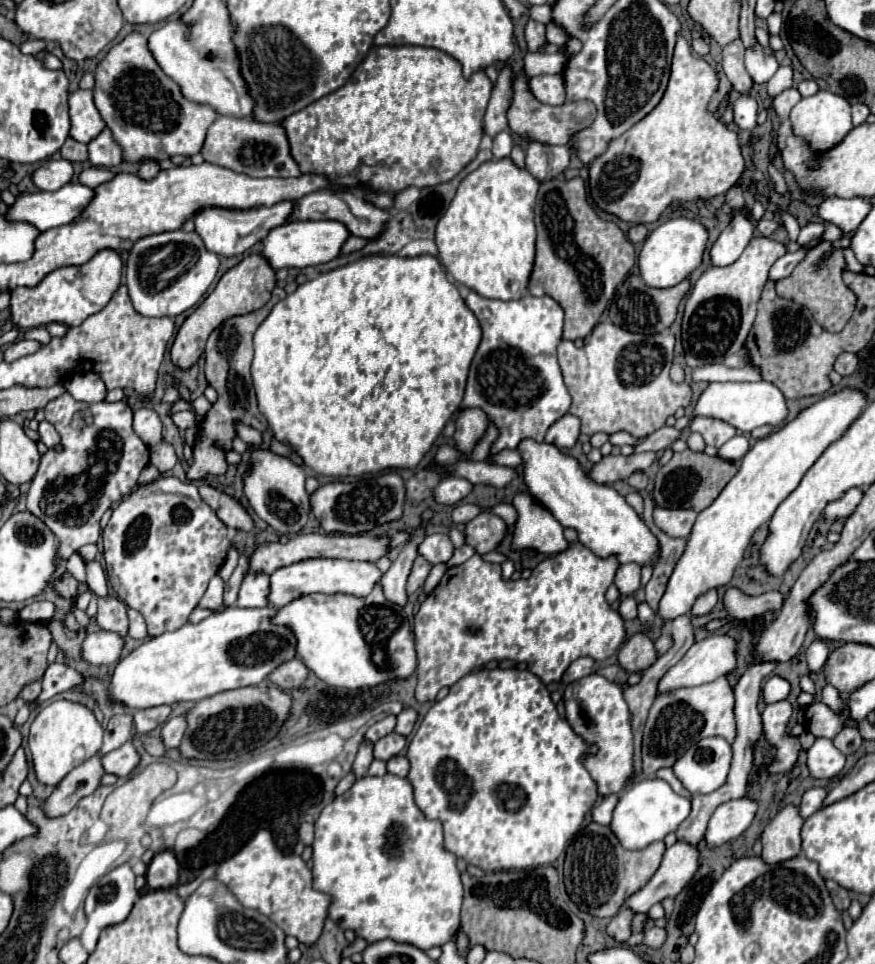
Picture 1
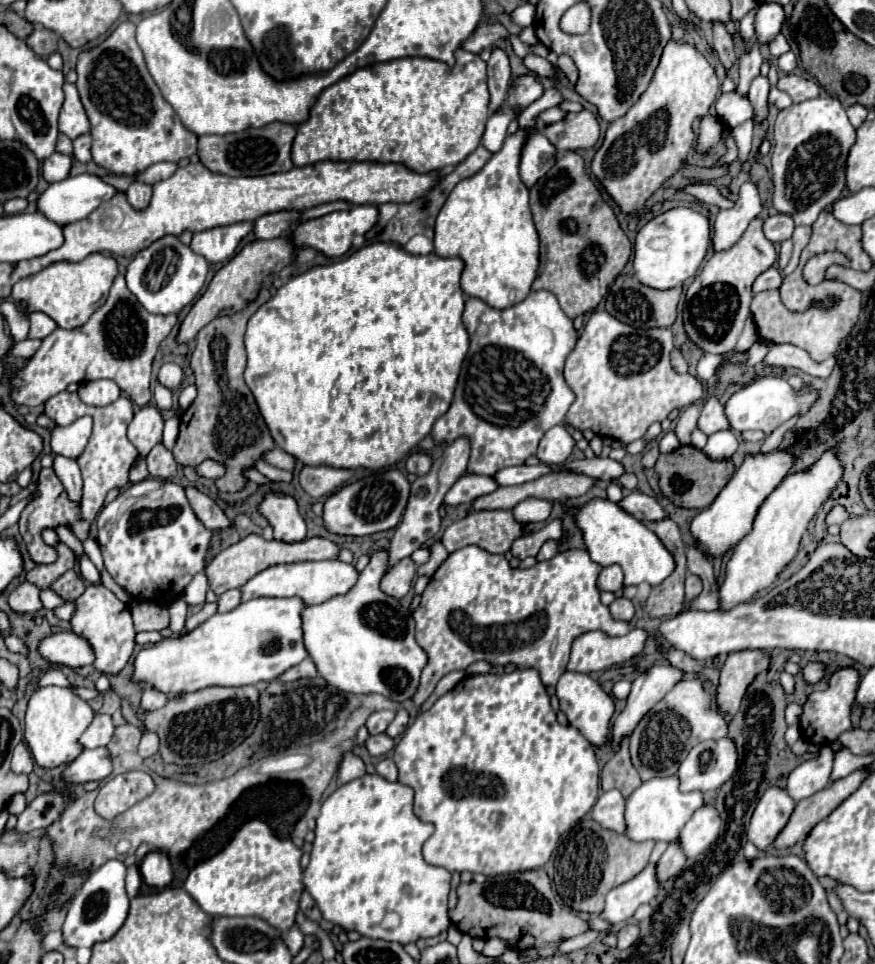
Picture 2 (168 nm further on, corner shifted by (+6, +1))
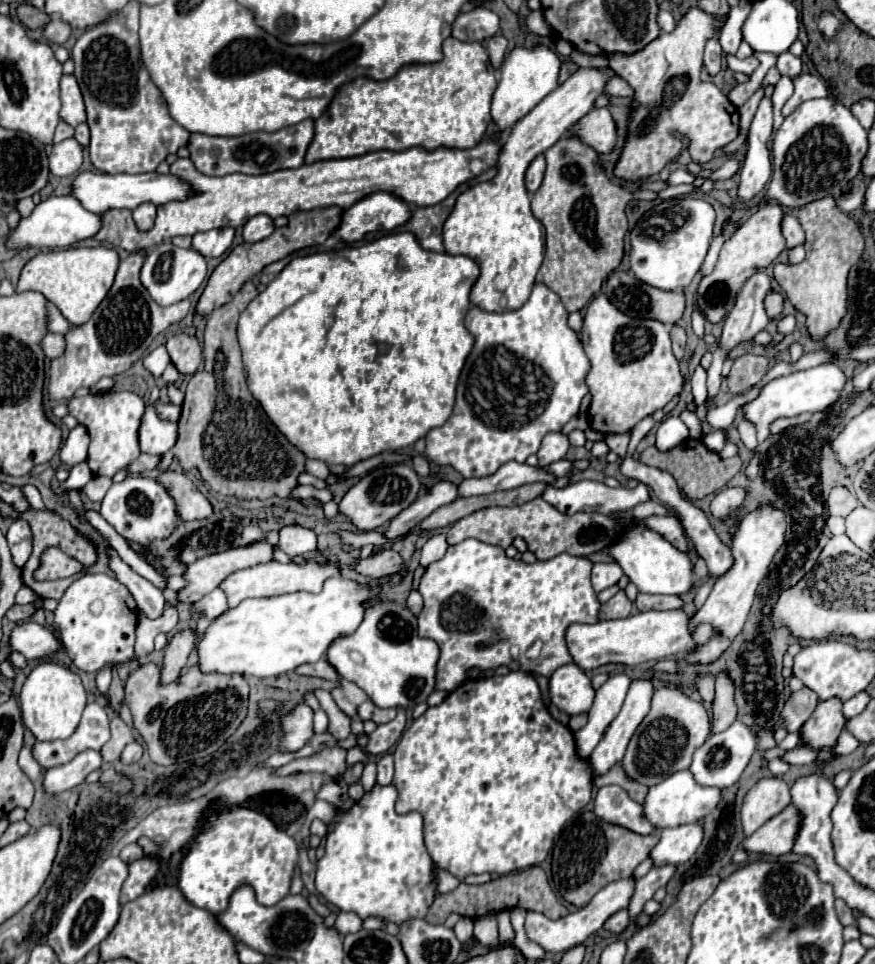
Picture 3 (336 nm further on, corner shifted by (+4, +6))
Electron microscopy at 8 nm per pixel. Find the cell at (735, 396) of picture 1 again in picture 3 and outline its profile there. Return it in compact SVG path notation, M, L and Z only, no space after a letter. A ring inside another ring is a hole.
M826 363L826 365L814 367L814 369L806 369L806 371L798 371L798 373L792 373L788 377L780 377L780 379L770 381L752 403L746 403L742 407L742 413L748 421L758 425L756 427L758 443L762 443L768 437L768 427L774 419L794 417L800 413L816 413L816 411L830 407L840 397L846 381L848 381L848 377L834 363Z

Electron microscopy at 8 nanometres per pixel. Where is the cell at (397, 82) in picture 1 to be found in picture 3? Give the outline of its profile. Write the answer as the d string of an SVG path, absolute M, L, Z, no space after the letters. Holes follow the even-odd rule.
M448 37L442 47L442 61L430 65L406 65L402 67L392 79L386 81L372 81L358 77L352 83L346 83L330 111L326 111L320 119L316 119L316 133L306 153L306 163L326 161L326 159L348 159L358 157L370 151L404 151L410 147L424 147L424 149L472 149L480 143L488 123L490 123L490 103L494 89L498 87L496 71L490 63L490 57L482 43L464 43L454 37Z

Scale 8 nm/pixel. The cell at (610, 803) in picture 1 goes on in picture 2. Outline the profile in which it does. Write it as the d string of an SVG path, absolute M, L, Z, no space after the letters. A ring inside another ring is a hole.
M618 790L602 792L592 808L592 818L606 830L624 832L624 798Z

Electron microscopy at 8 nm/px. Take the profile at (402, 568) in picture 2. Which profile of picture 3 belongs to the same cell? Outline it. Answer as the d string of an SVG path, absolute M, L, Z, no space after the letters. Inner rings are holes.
M382 549L366 559L356 559L356 571L360 575L366 575L366 577L372 577L372 579L382 579L382 577L390 577L390 575L396 575L396 577L404 577L404 571L402 571L402 557L394 551L394 549Z

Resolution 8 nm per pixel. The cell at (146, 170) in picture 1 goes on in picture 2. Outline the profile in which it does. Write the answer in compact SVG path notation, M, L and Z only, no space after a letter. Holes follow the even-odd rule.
M132 182L130 188L126 190L126 196L128 196L128 202L134 206L134 208L144 208L148 206L150 202L150 196L152 196L152 188L150 184L144 184L144 182Z

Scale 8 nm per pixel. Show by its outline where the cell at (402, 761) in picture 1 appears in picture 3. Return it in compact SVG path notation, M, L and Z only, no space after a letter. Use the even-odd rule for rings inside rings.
M386 753L380 761L378 761L378 785L390 785L394 777L394 759L390 753Z

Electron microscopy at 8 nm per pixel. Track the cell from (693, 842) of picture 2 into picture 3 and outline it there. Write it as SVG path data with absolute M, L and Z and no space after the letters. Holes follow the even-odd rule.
M688 823L674 829L662 829L660 841L650 851L654 867L686 863L702 843L702 825Z

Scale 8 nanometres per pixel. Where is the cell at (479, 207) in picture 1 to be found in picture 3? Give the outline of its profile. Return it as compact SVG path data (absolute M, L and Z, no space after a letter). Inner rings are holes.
M580 67L572 73L510 131L500 153L498 175L488 183L474 185L458 197L454 211L444 223L444 247L446 253L460 253L478 263L480 277L470 293L470 301L482 311L514 311L528 301L544 259L546 235L544 225L530 211L524 173L534 157L550 149L576 121L594 109L594 101L604 93L604 87L612 77L616 77L616 73L610 67Z

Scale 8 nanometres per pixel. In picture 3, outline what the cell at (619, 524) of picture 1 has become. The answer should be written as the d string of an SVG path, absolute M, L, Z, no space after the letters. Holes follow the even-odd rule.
M636 525L624 533L616 545L608 547L608 553L618 561L622 571L630 577L630 581L638 587L640 593L652 595L686 595L694 587L694 567L688 553L678 551L658 533L646 529L644 525Z

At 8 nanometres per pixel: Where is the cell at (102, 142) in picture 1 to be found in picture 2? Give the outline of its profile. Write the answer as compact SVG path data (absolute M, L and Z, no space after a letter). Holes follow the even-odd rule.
M82 134L74 140L74 158L80 162L92 162L92 136L90 134Z

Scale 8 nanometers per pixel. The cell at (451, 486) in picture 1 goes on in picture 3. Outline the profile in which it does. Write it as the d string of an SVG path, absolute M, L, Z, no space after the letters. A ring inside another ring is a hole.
M510 461L502 465L494 475L482 477L482 479L464 479L464 483L458 487L460 497L472 497L472 495L486 495L494 491L504 491L504 489L516 489L528 483L554 483L556 477L542 467L530 467L526 463L516 463Z

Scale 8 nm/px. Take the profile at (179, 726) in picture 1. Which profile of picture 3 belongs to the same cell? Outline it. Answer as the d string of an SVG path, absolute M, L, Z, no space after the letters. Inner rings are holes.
M130 743L130 745L126 745L126 749L122 751L122 755L120 755L120 761L124 763L124 765L130 765L130 763L136 763L140 757L142 757L142 753L144 753L144 747L140 745L140 743Z

